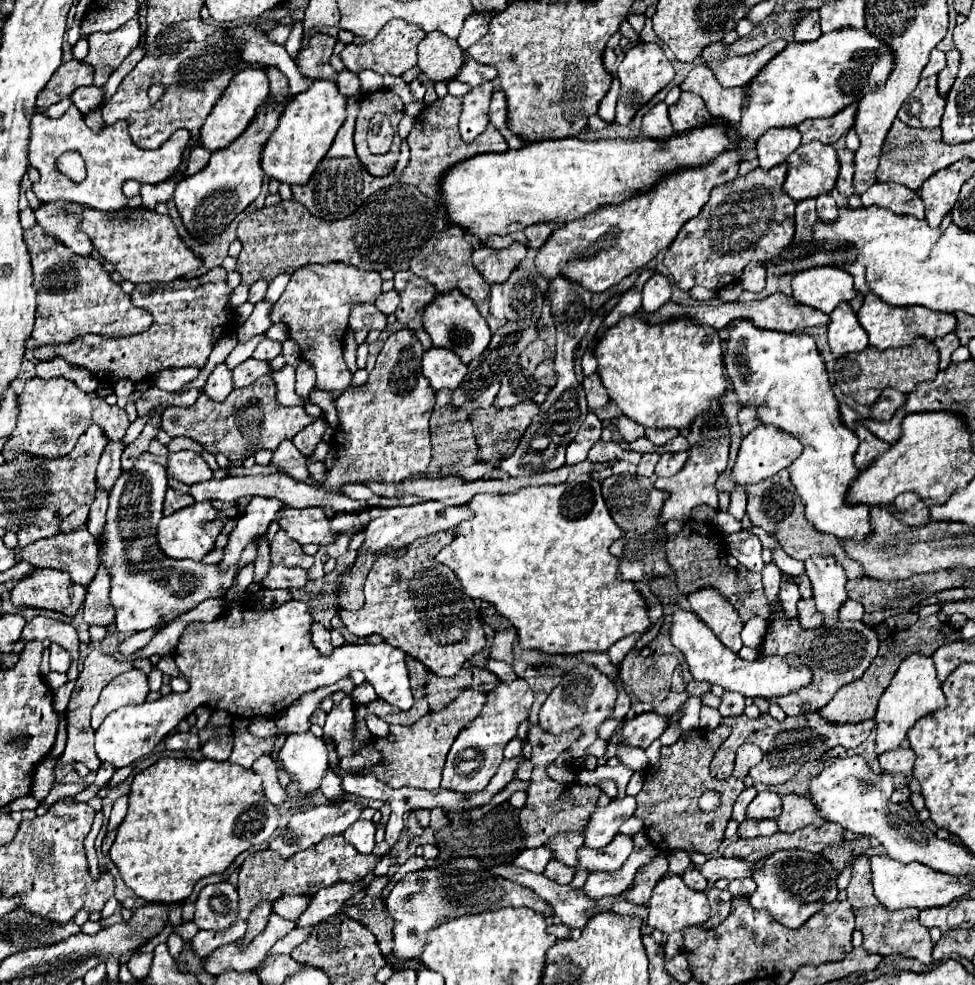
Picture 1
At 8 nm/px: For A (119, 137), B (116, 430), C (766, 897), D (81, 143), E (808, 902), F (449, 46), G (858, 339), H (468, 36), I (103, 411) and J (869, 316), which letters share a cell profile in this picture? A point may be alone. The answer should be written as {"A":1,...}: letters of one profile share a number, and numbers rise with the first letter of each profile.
{"A":1,"B":2,"C":3,"D":1,"E":3,"F":4,"G":5,"H":6,"I":2,"J":7}

